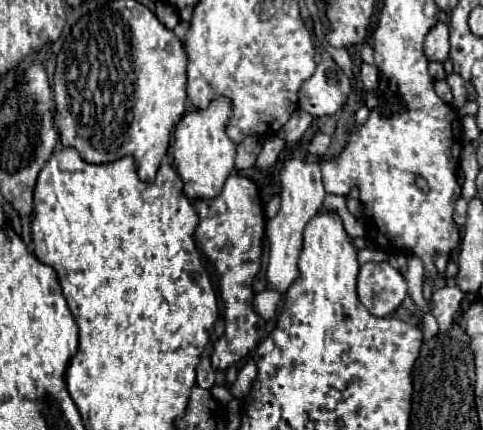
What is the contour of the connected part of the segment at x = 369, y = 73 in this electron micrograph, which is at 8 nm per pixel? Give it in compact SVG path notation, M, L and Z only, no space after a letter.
M362 64L360 76L362 76L362 82L364 82L364 88L366 88L366 90L376 90L376 88L378 88L378 82L380 82L380 72L378 72L378 68L376 68L376 66Z

